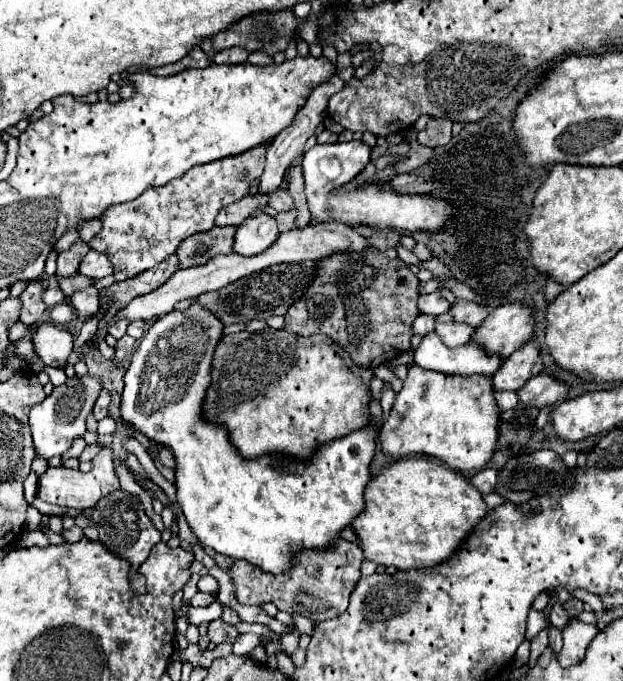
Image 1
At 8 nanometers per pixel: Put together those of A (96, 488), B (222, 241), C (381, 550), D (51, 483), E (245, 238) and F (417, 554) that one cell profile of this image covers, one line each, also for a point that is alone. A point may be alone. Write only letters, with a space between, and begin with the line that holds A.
A D
B
C F
E

